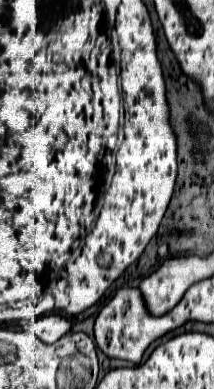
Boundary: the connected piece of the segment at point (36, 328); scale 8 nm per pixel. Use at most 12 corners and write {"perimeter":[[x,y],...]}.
{"perimeter":[[50,313],[28,325],[44,343],[70,333],[72,323]]}

